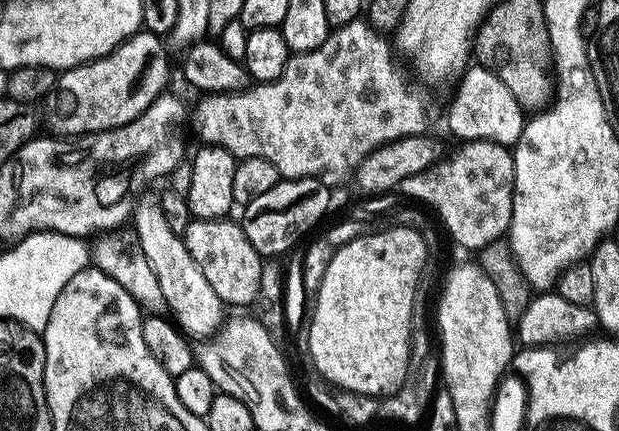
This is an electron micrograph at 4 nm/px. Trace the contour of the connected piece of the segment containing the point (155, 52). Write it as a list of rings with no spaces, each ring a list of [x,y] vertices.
[[[140,31],[119,44],[107,57],[62,70],[55,78],[54,89],[42,102],[42,120],[43,117],[47,120],[52,134],[74,139],[86,133],[109,131],[137,119],[149,103],[164,96],[169,73],[167,53],[168,46],[160,34]]]

